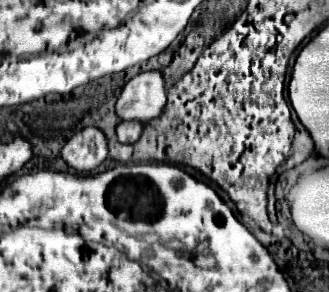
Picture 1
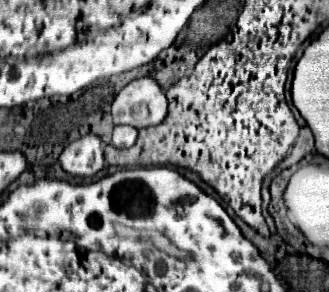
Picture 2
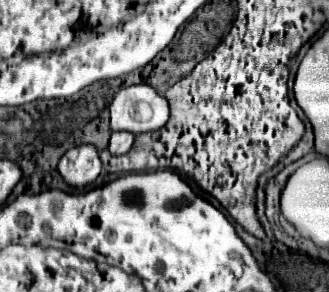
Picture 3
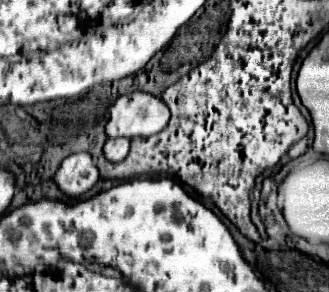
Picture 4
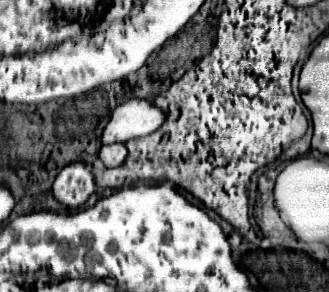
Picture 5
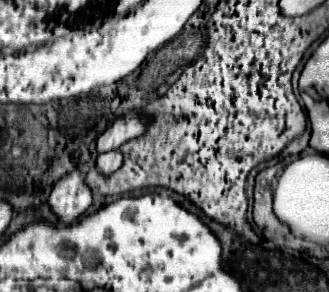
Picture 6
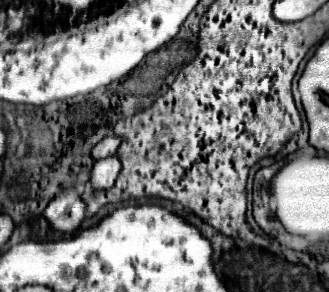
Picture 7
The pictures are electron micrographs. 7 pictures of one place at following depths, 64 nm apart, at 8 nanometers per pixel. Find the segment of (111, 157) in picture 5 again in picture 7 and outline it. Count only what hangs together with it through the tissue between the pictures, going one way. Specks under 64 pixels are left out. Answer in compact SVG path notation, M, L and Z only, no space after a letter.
M116 154L96 160L94 168L92 168L92 186L98 190L110 188L116 180L118 172L120 172L120 160Z

